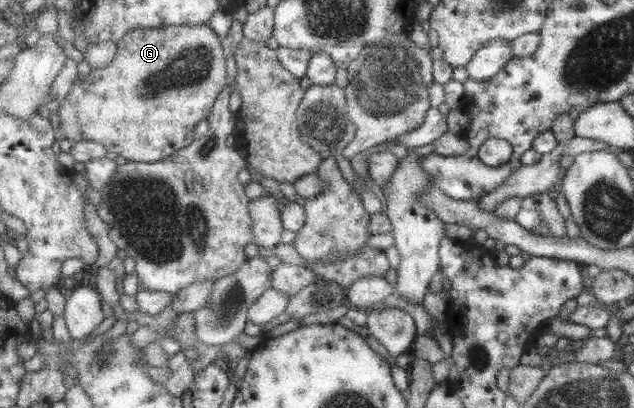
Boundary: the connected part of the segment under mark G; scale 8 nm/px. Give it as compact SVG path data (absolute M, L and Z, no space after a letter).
M206 24L202 26L172 25L160 28L137 28L130 31L117 43L119 49L112 64L106 68L92 69L87 76L75 80L68 95L64 98L64 102L58 110L58 115L60 116L60 126L65 138L71 141L72 144L81 140L101 142L106 145L106 148L110 152L115 152L117 155L124 157L127 161L136 161L139 163L158 162L162 159L168 159L169 156L172 156L176 151L189 147L196 140L196 138L194 138L194 128L196 128L196 124L198 124L200 120L208 120L214 105L227 86L229 68L227 67L227 60L224 58L224 48L222 48L221 39L219 34L210 25Z

